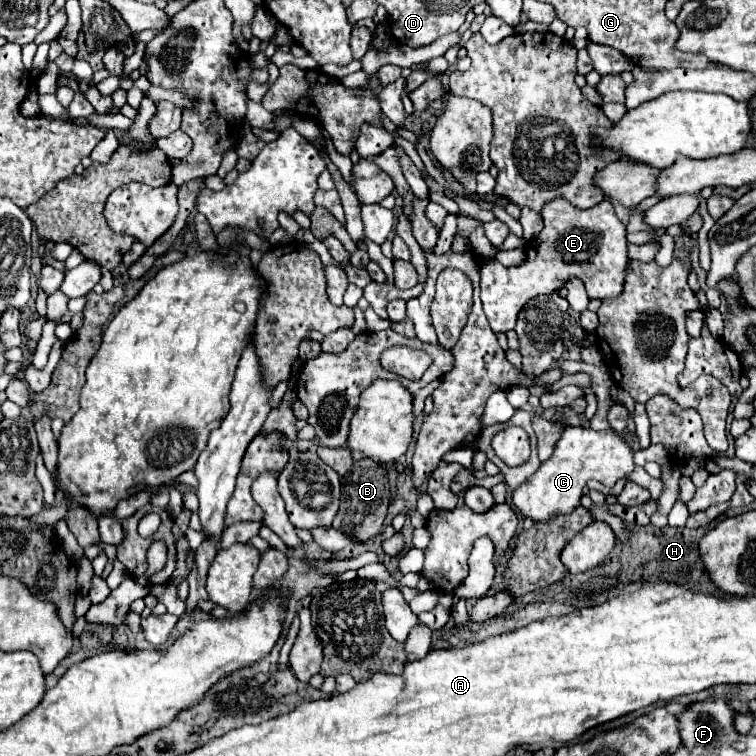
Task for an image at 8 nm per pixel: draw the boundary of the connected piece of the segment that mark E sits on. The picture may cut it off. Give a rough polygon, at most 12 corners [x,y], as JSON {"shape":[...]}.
{"shape":[[608,200],[542,208],[520,266],[482,264],[494,332],[580,278],[590,298],[626,284],[626,228]]}

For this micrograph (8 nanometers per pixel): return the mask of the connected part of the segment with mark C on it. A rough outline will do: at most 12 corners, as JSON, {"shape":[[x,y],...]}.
{"shape":[[566,426],[512,492],[534,522],[576,510],[588,480],[634,470],[614,430]]}

